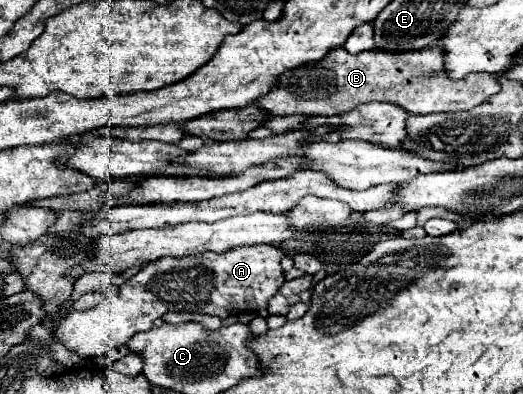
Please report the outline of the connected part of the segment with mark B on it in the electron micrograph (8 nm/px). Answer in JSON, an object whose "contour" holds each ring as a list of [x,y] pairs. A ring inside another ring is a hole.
{"contour":[[[342,46],[332,48],[326,58],[318,62],[302,64],[290,72],[280,74],[268,94],[258,98],[254,104],[266,114],[274,116],[332,116],[356,108],[358,102],[390,102],[398,104],[408,114],[432,114],[432,112],[458,112],[470,110],[486,102],[500,90],[498,76],[492,74],[470,74],[462,80],[452,80],[442,70],[444,52],[438,46],[426,50],[410,50],[402,54],[390,54],[382,50],[366,50],[350,54]],[[432,74],[432,76],[428,76]],[[308,98],[334,98],[334,102],[320,102]],[[348,100],[348,102],[344,102]]]}

